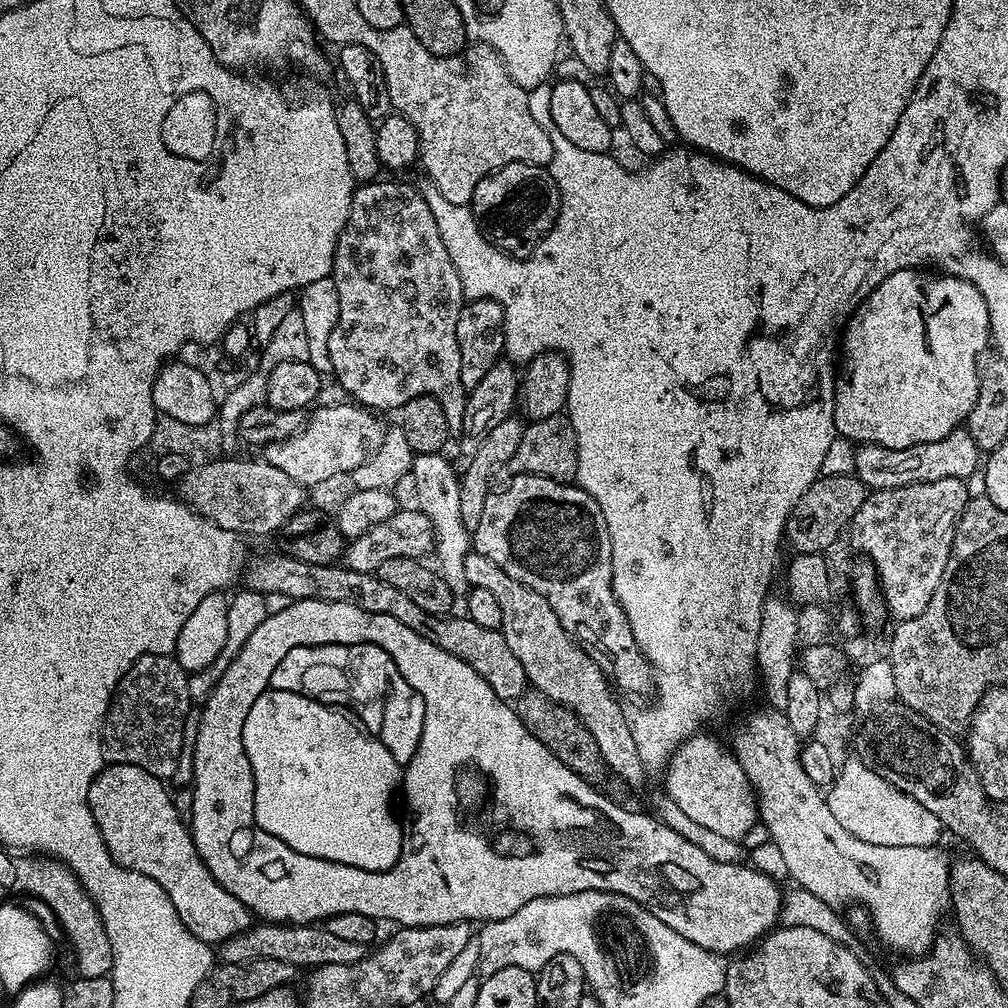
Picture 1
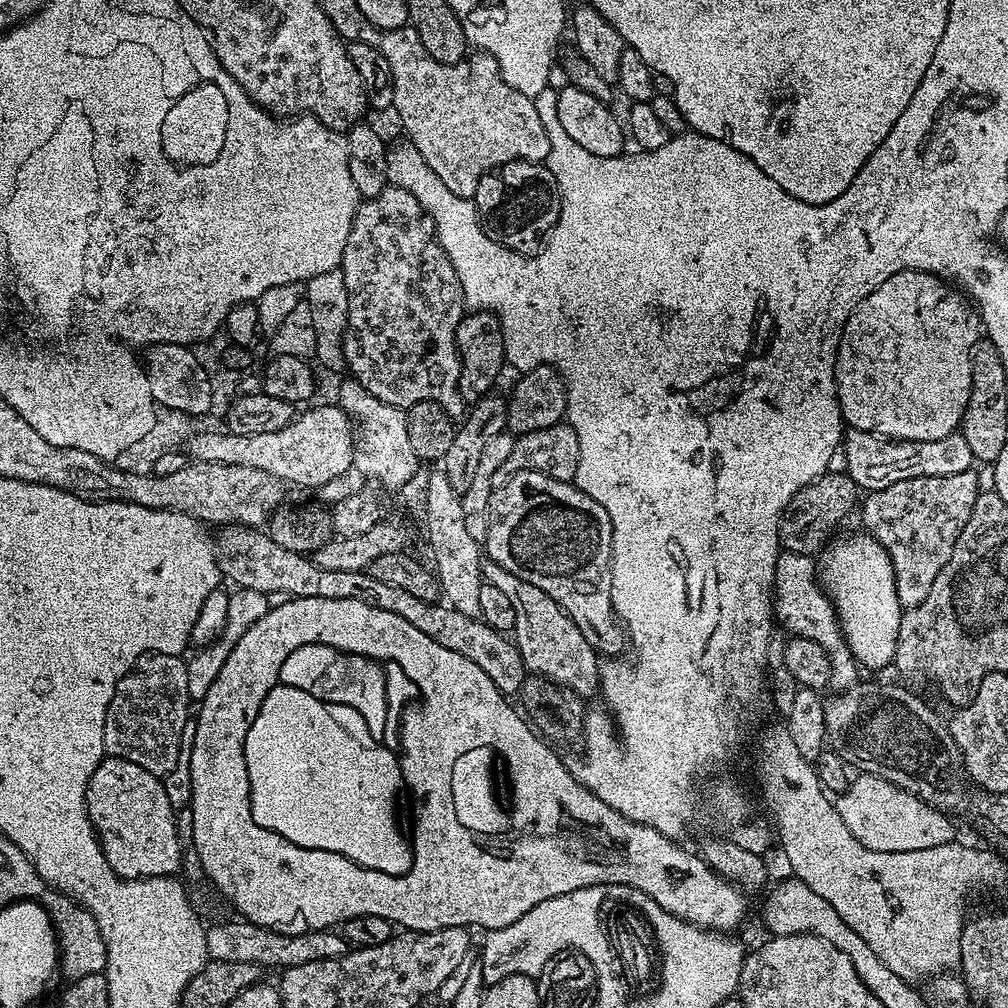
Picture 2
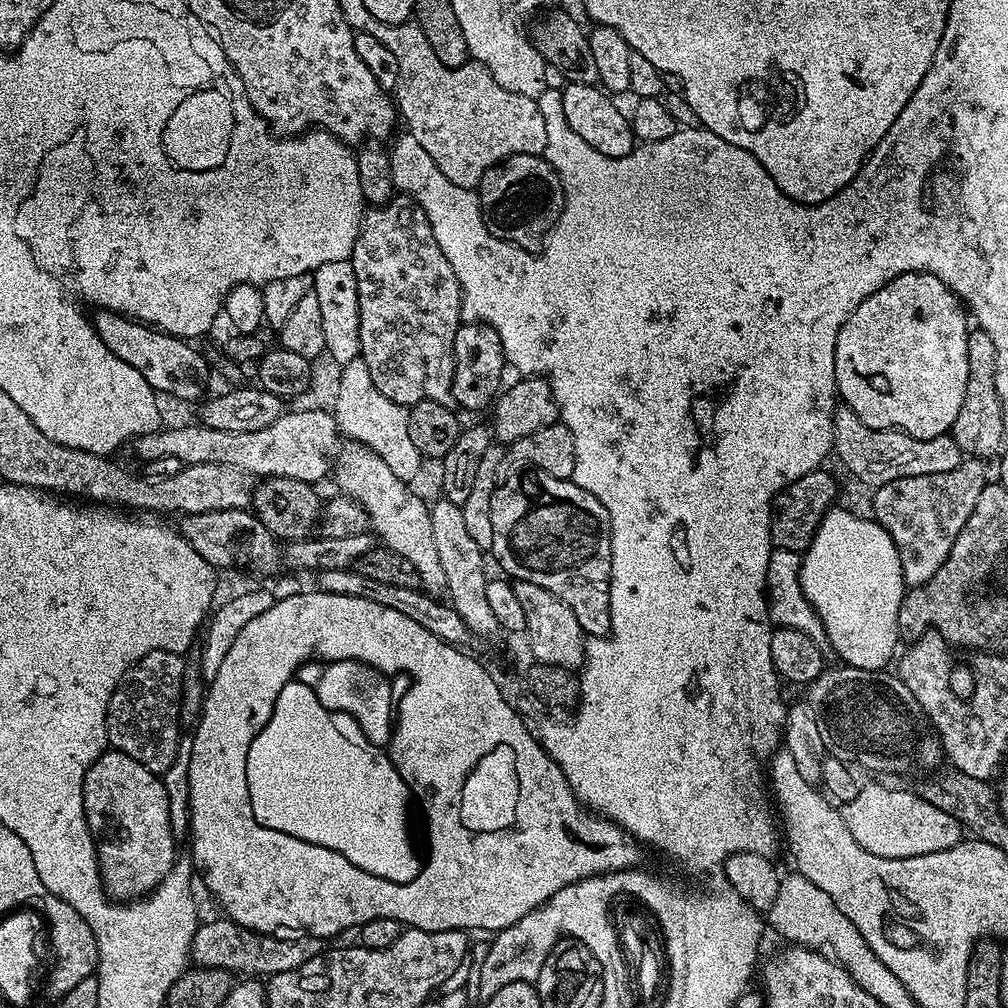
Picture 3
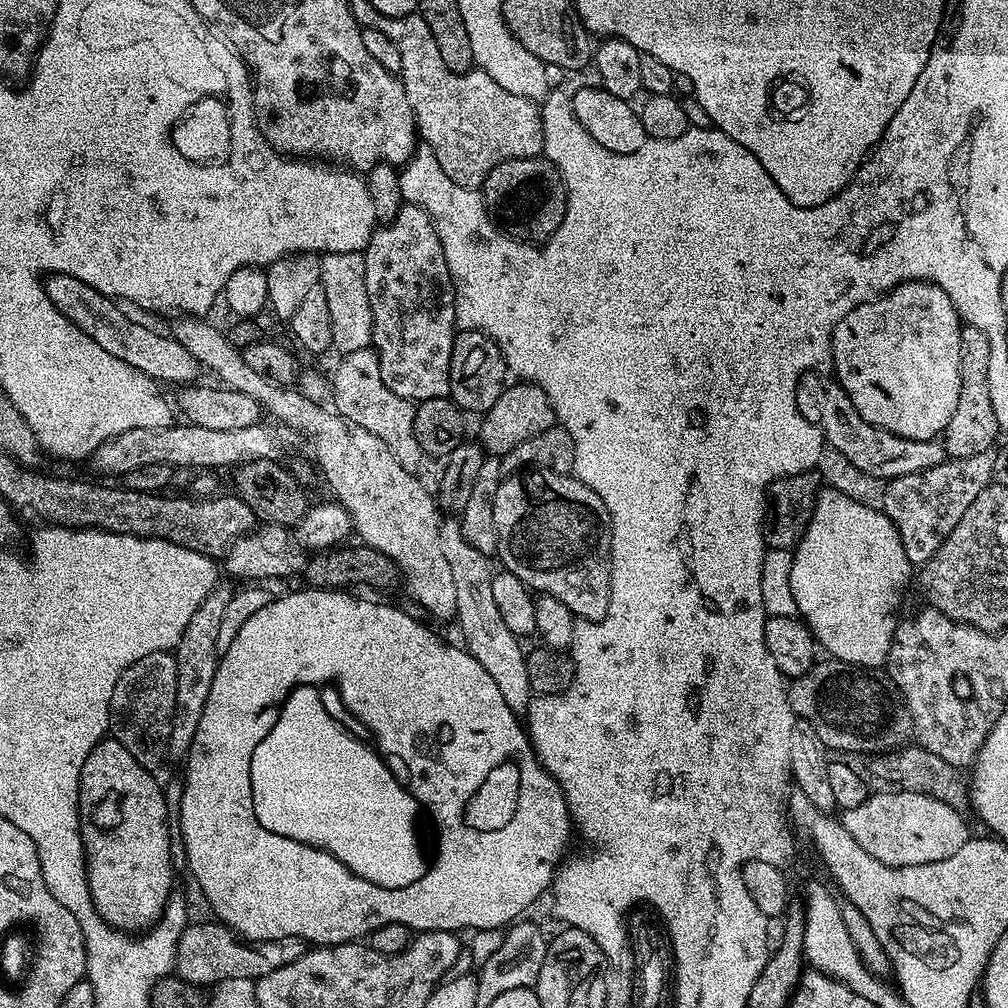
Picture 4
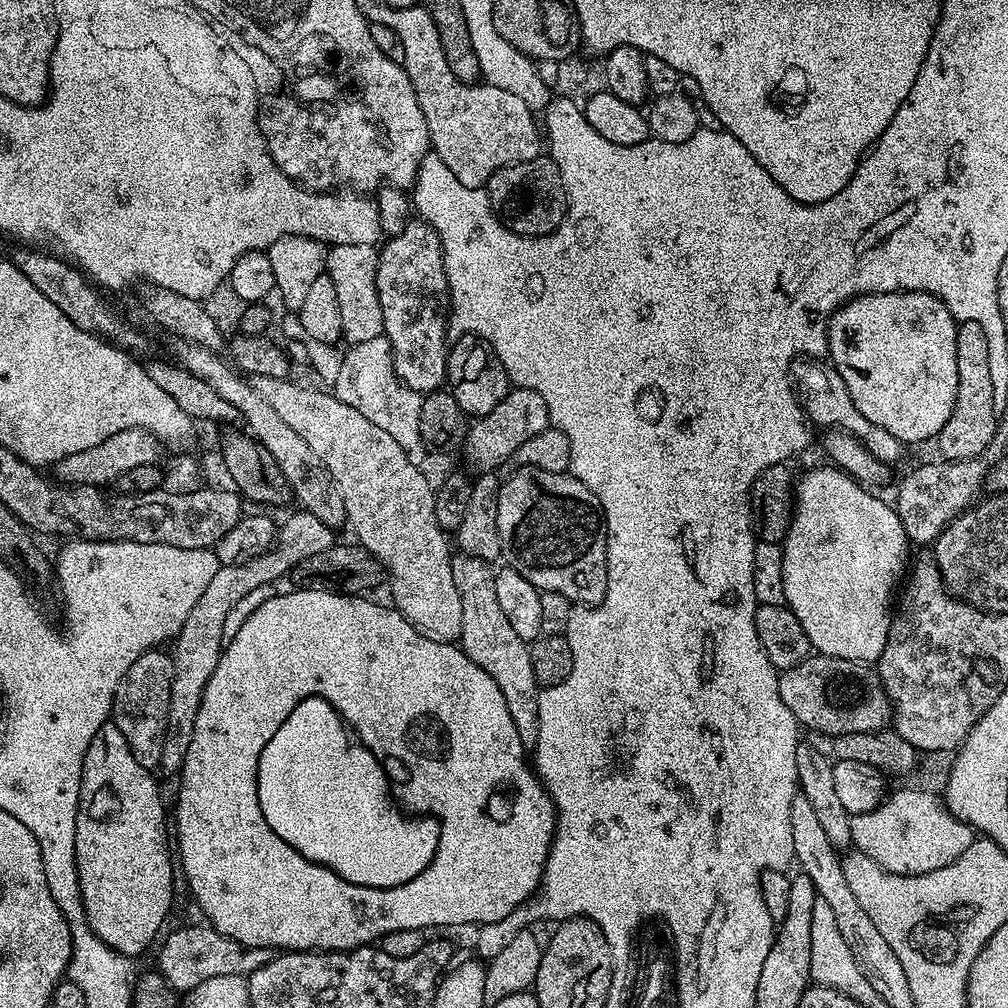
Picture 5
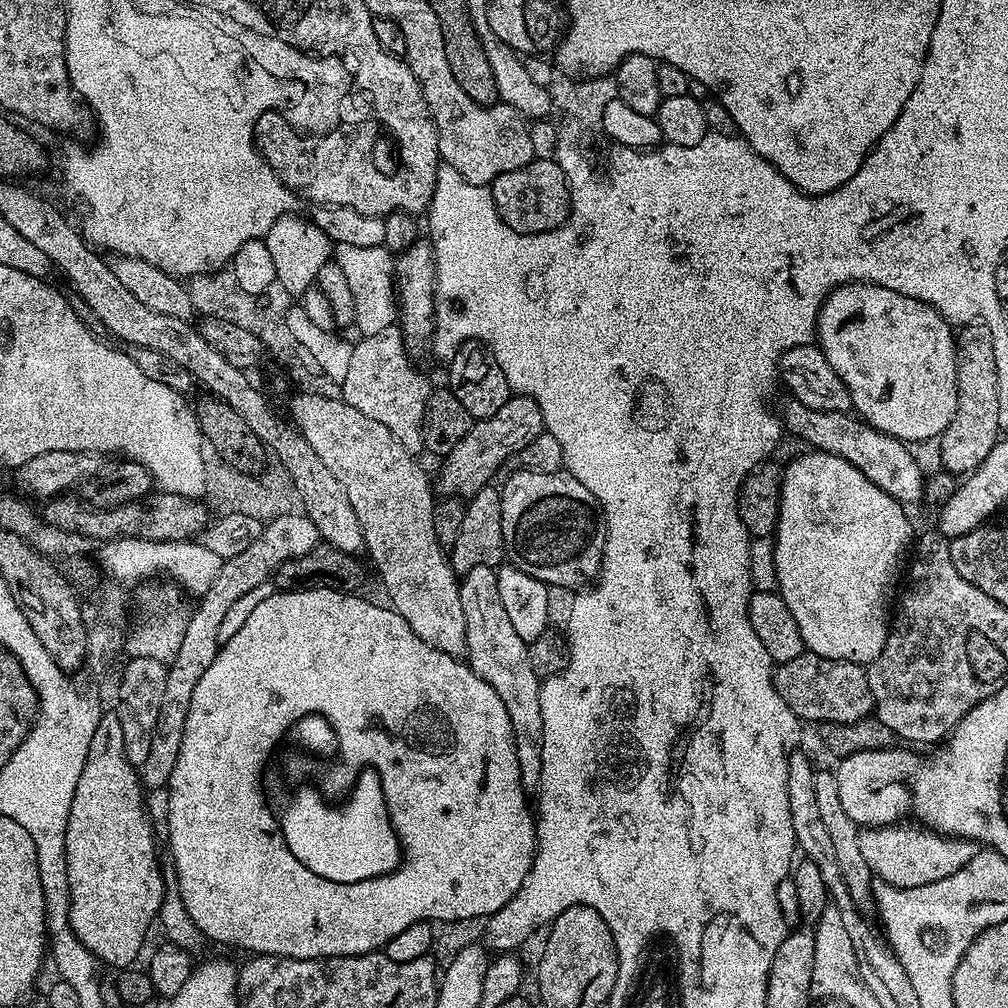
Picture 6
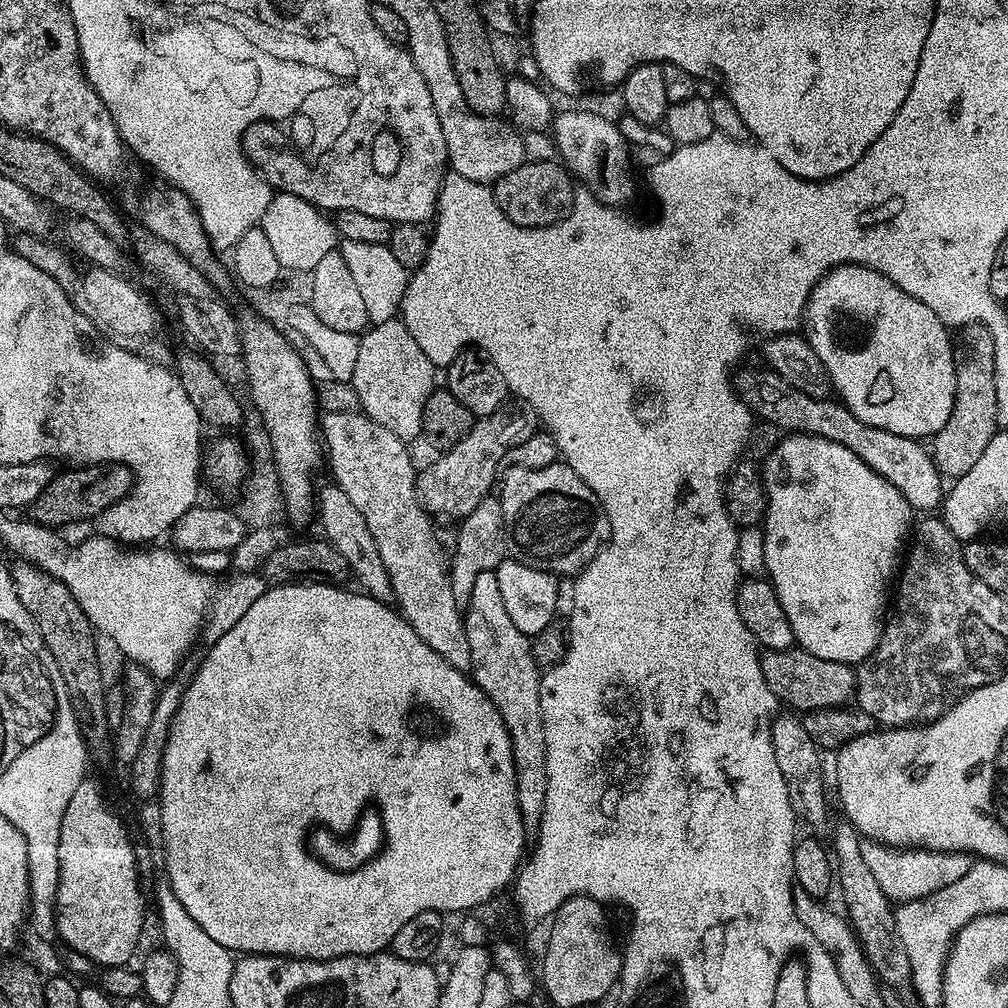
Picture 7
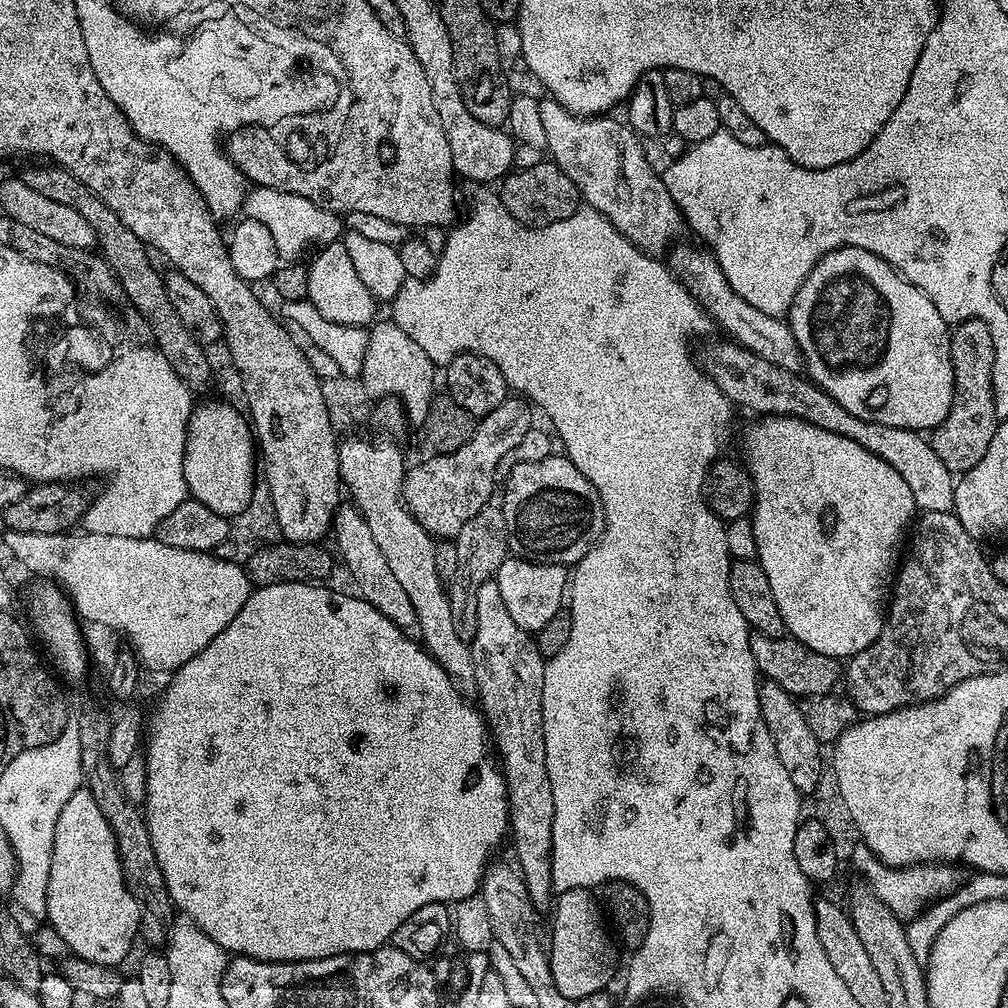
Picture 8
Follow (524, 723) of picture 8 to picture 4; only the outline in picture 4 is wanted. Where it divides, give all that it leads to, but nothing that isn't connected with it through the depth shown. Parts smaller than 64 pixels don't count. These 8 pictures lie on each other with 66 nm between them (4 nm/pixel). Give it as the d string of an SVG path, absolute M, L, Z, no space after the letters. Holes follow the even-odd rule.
M456 518L441 519L438 542L446 563L450 565L450 574L454 577L454 591L458 598L454 620L460 623L460 632L464 635L463 647L480 663L482 670L494 678L502 698L506 698L506 706L510 706L517 714L527 713L534 693L530 686L530 674L526 674L526 648L520 645L523 644L521 637L515 636L506 626L494 602L494 568L488 565L489 557L466 542L466 534L462 534L462 526Z

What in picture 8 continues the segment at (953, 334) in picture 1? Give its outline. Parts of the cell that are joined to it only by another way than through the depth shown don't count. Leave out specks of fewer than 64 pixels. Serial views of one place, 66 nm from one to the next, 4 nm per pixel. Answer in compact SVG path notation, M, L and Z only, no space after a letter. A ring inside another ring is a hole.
M836 248L833 252L826 253L816 263L814 270L810 270L810 274L806 278L806 282L802 282L798 294L794 294L794 302L790 306L786 322L804 356L807 379L826 394L830 394L830 398L834 398L834 402L838 402L838 406L842 406L850 414L854 414L858 418L866 418L875 424L908 428L911 432L919 433L938 427L946 418L946 414L950 414L950 406L954 398L954 370L950 358L950 342L952 341L950 325L944 321L940 310L934 306L934 302L930 302L930 298L926 294L922 294L922 290L918 290L918 286L911 284L905 276L901 276L885 260L870 254L870 250Z

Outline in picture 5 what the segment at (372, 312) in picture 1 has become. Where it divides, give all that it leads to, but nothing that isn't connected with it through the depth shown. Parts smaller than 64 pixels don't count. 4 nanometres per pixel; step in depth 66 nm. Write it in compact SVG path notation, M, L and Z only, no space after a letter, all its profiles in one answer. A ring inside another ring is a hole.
M413 218L402 234L383 241L377 258L377 296L397 378L421 394L443 389L448 375L450 301L442 246L431 224Z

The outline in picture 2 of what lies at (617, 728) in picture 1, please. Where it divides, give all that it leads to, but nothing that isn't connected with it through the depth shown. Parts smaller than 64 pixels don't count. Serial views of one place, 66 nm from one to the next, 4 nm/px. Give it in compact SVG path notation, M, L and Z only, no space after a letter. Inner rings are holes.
M488 562L483 565L482 576L487 583L498 586L506 598L510 598L510 606L514 608L516 627L514 629L514 643L516 649L522 654L522 662L525 669L531 675L544 676L561 688L568 688L581 698L596 696L600 687L600 665L598 653L582 638L582 630L574 626L574 622L546 594L546 590L538 590L531 582L518 578L510 570L506 570L501 564Z

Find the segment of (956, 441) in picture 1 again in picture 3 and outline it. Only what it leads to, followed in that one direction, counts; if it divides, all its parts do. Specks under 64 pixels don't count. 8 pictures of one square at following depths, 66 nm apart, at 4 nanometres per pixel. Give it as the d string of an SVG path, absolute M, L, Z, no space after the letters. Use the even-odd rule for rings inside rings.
M847 406L837 407L832 413L832 442L834 456L844 463L844 468L856 480L879 486L911 475L945 473L958 467L962 453L958 442L950 434L938 438L914 438L905 432L886 428L871 428Z

